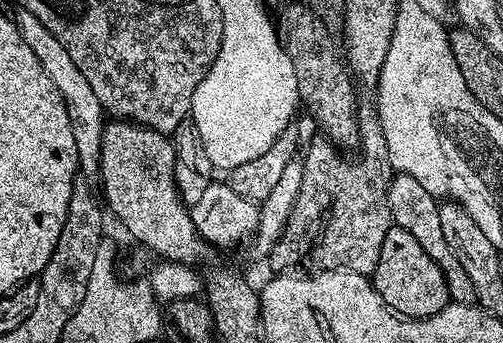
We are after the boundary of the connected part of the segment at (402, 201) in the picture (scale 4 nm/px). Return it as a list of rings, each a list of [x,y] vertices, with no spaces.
[[[400,172],[390,181],[388,206],[392,210],[394,224],[408,230],[408,234],[413,234],[416,242],[420,242],[420,246],[424,246],[428,258],[432,258],[432,262],[436,262],[436,266],[440,266],[440,270],[448,282],[448,294],[451,301],[455,304],[477,304],[476,290],[468,279],[464,266],[460,266],[460,261],[456,258],[456,254],[452,254],[452,249],[448,247],[448,241],[444,238],[440,227],[440,204],[436,197],[428,194],[428,190],[424,190],[424,186],[420,186],[420,182],[416,182],[416,178]]]

